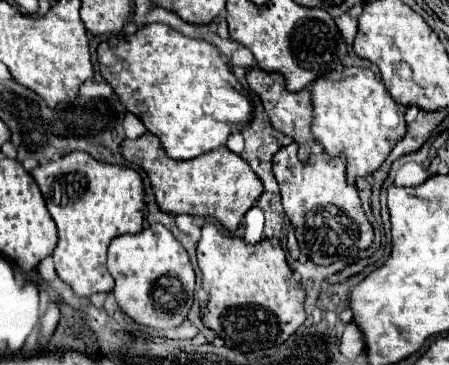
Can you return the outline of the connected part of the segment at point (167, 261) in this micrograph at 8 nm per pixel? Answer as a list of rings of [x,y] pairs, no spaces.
[[[162,224],[150,226],[138,234],[124,234],[112,240],[108,248],[108,272],[116,280],[114,296],[122,312],[134,322],[168,330],[180,326],[194,302],[194,268],[182,244]]]

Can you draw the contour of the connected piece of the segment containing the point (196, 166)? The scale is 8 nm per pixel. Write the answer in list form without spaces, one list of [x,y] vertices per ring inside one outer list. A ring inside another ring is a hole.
[[[146,132],[136,140],[124,140],[122,156],[128,162],[140,166],[148,174],[156,202],[162,212],[174,216],[176,214],[214,216],[230,232],[234,232],[240,226],[244,214],[262,194],[260,178],[252,172],[252,168],[248,168],[248,164],[238,154],[230,152],[226,146],[206,152],[198,158],[178,162],[166,154],[164,146],[154,134]]]

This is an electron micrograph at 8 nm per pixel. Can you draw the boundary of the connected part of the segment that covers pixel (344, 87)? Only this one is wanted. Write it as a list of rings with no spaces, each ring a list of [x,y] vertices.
[[[356,70],[342,80],[316,80],[312,94],[312,136],[330,156],[346,156],[346,176],[350,180],[372,174],[390,154],[398,140],[404,138],[404,108],[386,92],[382,80],[372,70]]]

